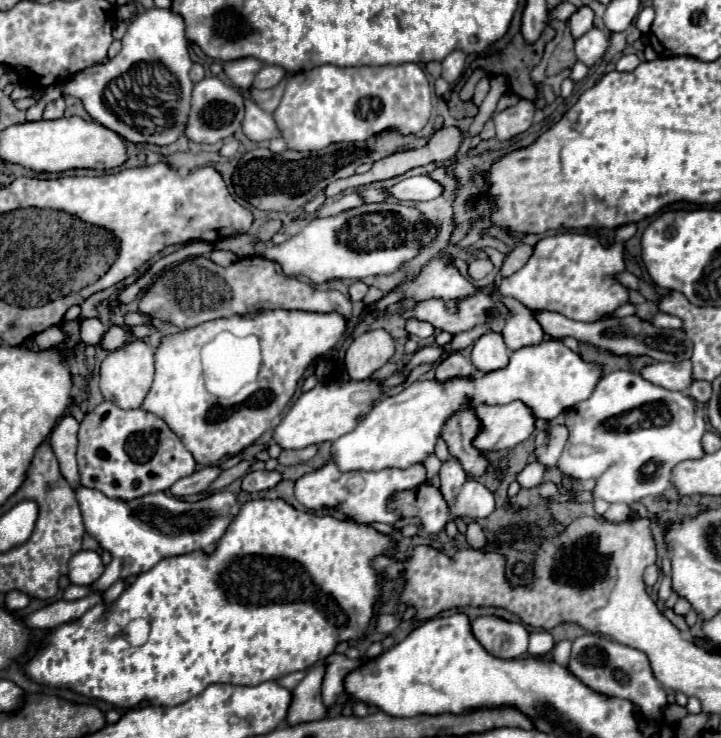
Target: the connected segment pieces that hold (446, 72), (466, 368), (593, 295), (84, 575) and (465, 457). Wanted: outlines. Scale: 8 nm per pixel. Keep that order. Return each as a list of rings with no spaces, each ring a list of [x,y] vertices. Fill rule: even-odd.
[[[454,50],[450,52],[444,60],[442,60],[442,78],[448,80],[450,84],[458,80],[458,76],[464,70],[464,62],[466,62],[466,54],[462,50]]]
[[[460,352],[448,354],[448,358],[444,358],[436,366],[436,378],[438,380],[448,380],[448,378],[454,378],[454,376],[476,376],[476,368]]]
[[[566,232],[538,240],[530,260],[512,276],[502,278],[498,292],[516,298],[532,310],[544,308],[560,312],[566,318],[598,322],[630,302],[628,288],[616,278],[624,270],[624,254],[620,250],[602,246],[596,236]]]
[[[80,550],[78,554],[72,556],[70,560],[70,570],[68,578],[72,584],[82,584],[82,586],[92,586],[104,572],[104,564],[98,556],[98,552],[92,550]]]
[[[464,410],[446,422],[442,432],[442,438],[448,444],[450,456],[456,458],[464,466],[464,470],[474,476],[484,474],[488,466],[486,458],[470,444],[472,438],[478,434],[478,430],[480,430],[480,422],[474,416],[474,412]]]

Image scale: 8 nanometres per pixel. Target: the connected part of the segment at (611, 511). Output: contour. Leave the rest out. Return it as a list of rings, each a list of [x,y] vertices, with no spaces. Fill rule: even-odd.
[[[610,504],[610,508],[604,512],[604,518],[608,522],[624,522],[630,518],[630,506],[628,504]]]

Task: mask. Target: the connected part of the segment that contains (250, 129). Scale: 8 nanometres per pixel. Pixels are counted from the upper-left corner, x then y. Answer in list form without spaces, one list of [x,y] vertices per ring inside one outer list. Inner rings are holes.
[[[246,100],[246,118],[242,122],[242,130],[252,142],[272,140],[272,138],[280,138],[282,136],[280,128],[276,126],[274,114],[272,112],[264,112],[252,100]]]

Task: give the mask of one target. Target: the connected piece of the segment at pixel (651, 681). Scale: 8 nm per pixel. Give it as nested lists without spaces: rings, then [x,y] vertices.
[[[584,634],[574,640],[572,644],[572,656],[568,662],[568,670],[582,680],[592,690],[606,694],[606,696],[618,696],[634,702],[640,706],[642,714],[652,720],[662,720],[666,702],[666,692],[660,686],[660,682],[654,678],[650,670],[650,662],[644,652],[624,646],[616,640],[604,638],[600,634]]]

